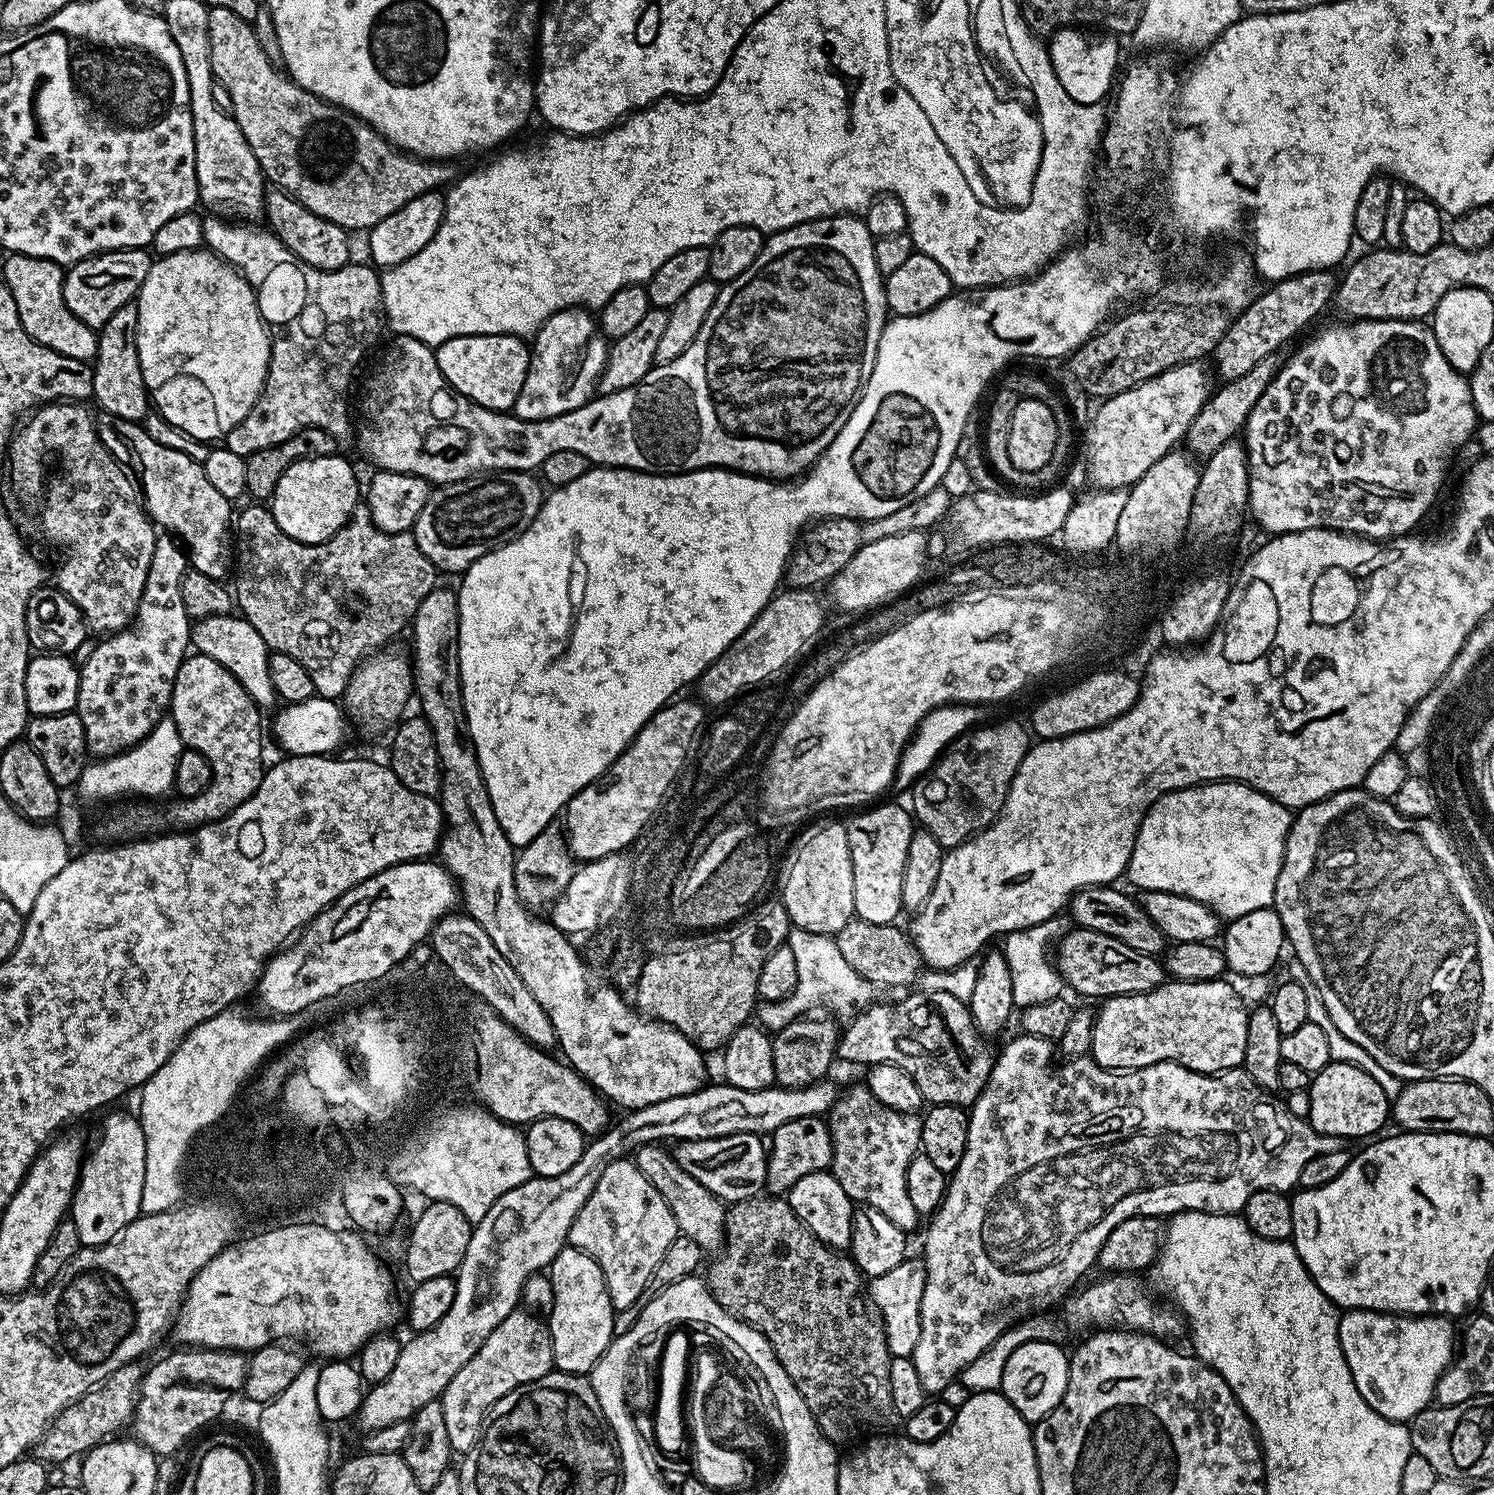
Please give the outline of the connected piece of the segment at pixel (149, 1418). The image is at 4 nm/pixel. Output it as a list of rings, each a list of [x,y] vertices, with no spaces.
[[[185,1347],[180,1352],[172,1352],[164,1356],[153,1368],[149,1367],[140,1383],[140,1401],[136,1404],[136,1414],[130,1421],[130,1428],[135,1439],[163,1458],[179,1453],[179,1448],[187,1442],[203,1424],[208,1424],[219,1417],[226,1398],[244,1387],[249,1361],[243,1352],[226,1352],[222,1348]]]

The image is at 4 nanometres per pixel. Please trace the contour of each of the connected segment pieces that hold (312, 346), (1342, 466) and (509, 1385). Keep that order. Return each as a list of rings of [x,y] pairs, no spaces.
[[[215,214],[209,215],[204,220],[204,244],[207,251],[213,252],[215,256],[231,264],[253,282],[266,278],[266,274],[270,276],[272,268],[282,264],[288,256],[288,296],[304,296],[300,310],[288,320],[282,320],[282,322],[271,320],[270,322],[266,314],[260,314],[268,325],[272,337],[268,377],[263,390],[260,391],[258,402],[254,402],[250,414],[246,414],[246,418],[242,418],[242,422],[234,426],[234,430],[230,430],[226,438],[226,446],[234,450],[234,454],[245,458],[250,454],[258,454],[258,450],[263,448],[278,446],[286,442],[286,438],[292,437],[294,433],[304,428],[326,430],[337,440],[343,440],[350,430],[348,394],[354,372],[358,364],[363,362],[364,355],[379,342],[380,331],[385,331],[386,328],[380,276],[375,267],[367,263],[364,265],[349,262],[346,267],[338,270],[329,272],[318,270],[299,260],[293,252],[286,254],[287,246],[271,230],[256,227],[260,226],[249,226],[247,223]]]
[[[1354,320],[1351,323],[1340,323],[1344,324],[1336,324],[1333,328],[1324,328],[1314,333],[1289,360],[1285,359],[1270,386],[1266,386],[1262,398],[1258,398],[1254,410],[1250,410],[1250,418],[1242,433],[1242,443],[1248,449],[1248,507],[1251,519],[1253,516],[1268,534],[1332,528],[1336,532],[1387,542],[1396,536],[1409,535],[1415,529],[1412,527],[1431,510],[1444,482],[1448,459],[1468,439],[1473,439],[1478,428],[1478,417],[1470,394],[1468,376],[1446,362],[1427,323],[1414,320]]]
[[[523,1310],[506,1314],[506,1318],[502,1318],[502,1322],[498,1322],[498,1326],[494,1326],[494,1330],[490,1330],[490,1338],[486,1338],[486,1342],[482,1342],[482,1346],[474,1354],[474,1358],[470,1358],[470,1362],[466,1362],[466,1366],[462,1366],[462,1370],[458,1370],[458,1374],[454,1374],[454,1378],[450,1378],[450,1386],[446,1386],[444,1395],[439,1399],[442,1415],[446,1418],[446,1438],[450,1438],[453,1453],[471,1453],[479,1441],[489,1410],[503,1396],[510,1394],[510,1390],[542,1379],[545,1374],[553,1371],[553,1368],[552,1335],[548,1332],[547,1323],[541,1317],[539,1320],[534,1313],[523,1312]]]

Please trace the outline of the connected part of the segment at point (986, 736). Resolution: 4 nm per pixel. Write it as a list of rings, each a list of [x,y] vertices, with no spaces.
[[[1000,718],[977,727],[967,740],[968,745],[961,752],[941,755],[934,767],[910,788],[910,812],[915,823],[923,831],[934,834],[946,850],[957,848],[996,821],[1014,782],[1014,774],[1018,774],[1018,766],[1022,766],[1022,758],[1028,753],[1030,732],[1016,720]]]

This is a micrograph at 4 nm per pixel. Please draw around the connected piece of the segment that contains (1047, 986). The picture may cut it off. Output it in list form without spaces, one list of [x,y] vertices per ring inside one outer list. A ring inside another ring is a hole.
[[[1064,914],[1039,923],[1038,926],[1023,928],[1020,931],[1007,933],[1003,939],[1002,951],[1010,966],[1011,982],[1013,983],[1014,1006],[1028,1008],[1042,1004],[1063,995],[1065,983],[1052,963],[1049,950],[1059,941],[1072,926],[1071,919]],[[1048,949],[1048,954],[1046,952]]]

